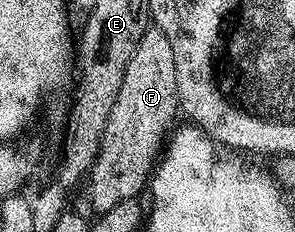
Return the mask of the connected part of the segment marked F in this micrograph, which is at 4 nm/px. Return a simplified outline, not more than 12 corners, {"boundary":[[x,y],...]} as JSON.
{"boundary":[[172,42],[128,58],[88,173],[95,213],[143,191],[179,112]]}

